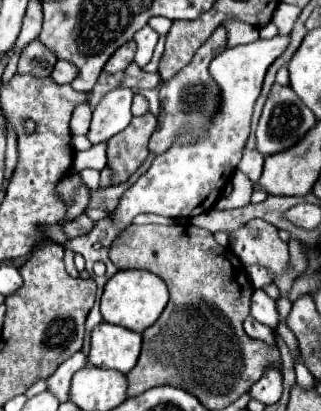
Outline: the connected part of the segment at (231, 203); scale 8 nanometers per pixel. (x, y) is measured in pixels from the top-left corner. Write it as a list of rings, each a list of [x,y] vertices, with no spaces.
[[[240,170],[234,174],[232,178],[234,190],[230,196],[224,196],[218,200],[218,204],[214,206],[216,210],[226,210],[226,208],[238,208],[238,206],[248,206],[250,204],[250,196],[254,192],[254,184],[248,176],[244,176]]]

